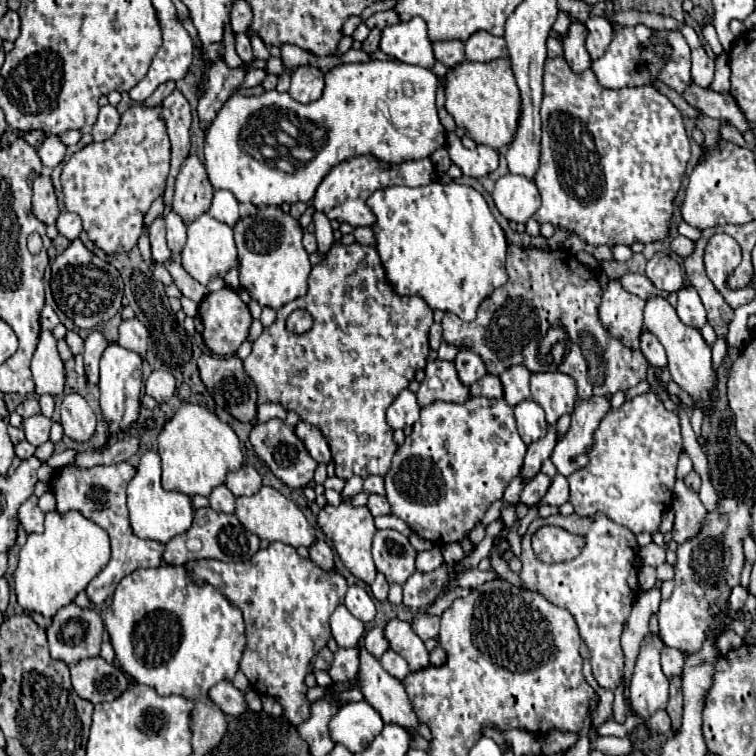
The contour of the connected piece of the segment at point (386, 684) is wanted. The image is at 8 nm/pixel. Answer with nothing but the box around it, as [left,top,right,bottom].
[358,645,418,735]

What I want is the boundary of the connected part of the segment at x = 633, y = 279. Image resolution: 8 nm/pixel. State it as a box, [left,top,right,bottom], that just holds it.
[618,273,668,299]

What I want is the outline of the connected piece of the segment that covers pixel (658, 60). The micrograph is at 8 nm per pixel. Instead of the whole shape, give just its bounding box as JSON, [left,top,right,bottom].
[592,25,662,89]

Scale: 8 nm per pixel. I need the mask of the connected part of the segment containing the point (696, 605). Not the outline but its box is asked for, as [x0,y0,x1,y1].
[658,495,750,653]

